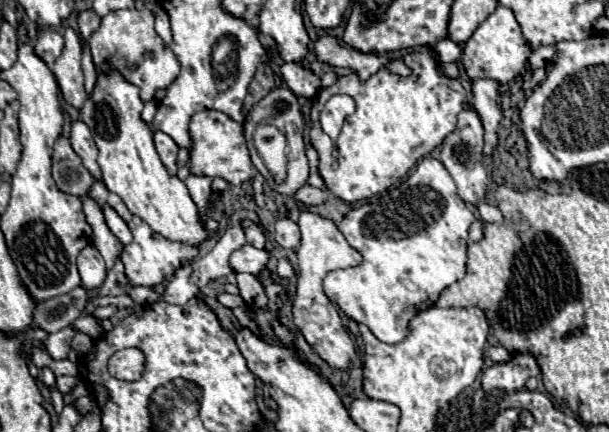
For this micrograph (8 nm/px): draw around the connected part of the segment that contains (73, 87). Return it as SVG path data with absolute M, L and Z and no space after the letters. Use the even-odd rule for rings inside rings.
M66 28L66 32L64 32L64 50L56 58L56 62L50 70L56 76L56 82L60 86L60 92L64 96L66 104L70 104L74 108L80 108L82 100L86 98L80 58L82 58L80 38L78 38L76 30Z

